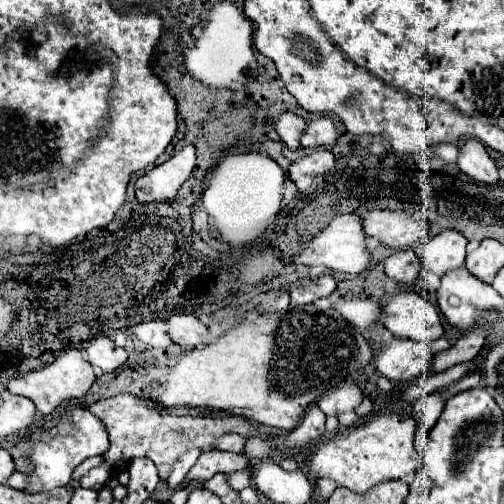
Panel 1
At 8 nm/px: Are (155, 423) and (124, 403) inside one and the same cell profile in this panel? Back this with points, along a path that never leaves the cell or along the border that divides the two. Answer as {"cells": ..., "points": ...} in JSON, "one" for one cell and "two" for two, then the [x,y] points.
{"cells":"one","points":[[139,409]]}

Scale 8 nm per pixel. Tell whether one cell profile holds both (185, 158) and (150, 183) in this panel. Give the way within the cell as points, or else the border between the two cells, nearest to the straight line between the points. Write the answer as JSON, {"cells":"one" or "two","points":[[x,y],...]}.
{"cells":"one","points":[[168,176]]}

